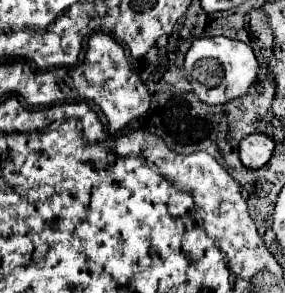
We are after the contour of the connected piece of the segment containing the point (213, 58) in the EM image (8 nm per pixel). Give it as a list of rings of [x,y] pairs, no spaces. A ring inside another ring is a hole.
[[[226,36],[214,38],[198,38],[192,42],[186,58],[184,58],[184,74],[192,84],[192,92],[204,104],[226,104],[248,92],[250,84],[256,80],[258,62],[248,44]]]

